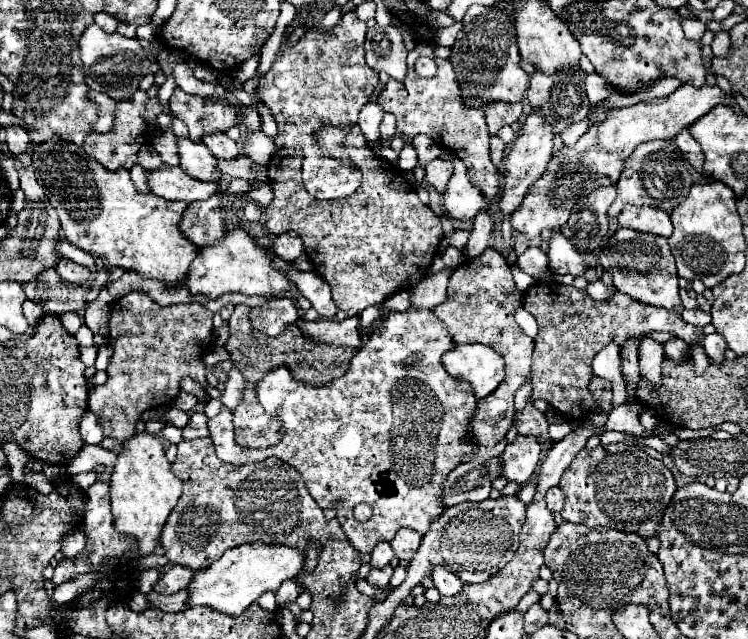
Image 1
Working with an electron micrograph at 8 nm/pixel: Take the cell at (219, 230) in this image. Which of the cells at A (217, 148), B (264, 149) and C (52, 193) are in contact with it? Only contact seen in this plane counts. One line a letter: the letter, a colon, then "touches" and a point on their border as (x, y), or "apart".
A: apart
B: apart
C: touches (183, 233)

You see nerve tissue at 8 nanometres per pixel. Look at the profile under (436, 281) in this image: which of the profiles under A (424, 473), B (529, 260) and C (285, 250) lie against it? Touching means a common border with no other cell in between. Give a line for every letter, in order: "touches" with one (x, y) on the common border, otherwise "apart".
A: touches (422, 308)
B: apart
C: apart

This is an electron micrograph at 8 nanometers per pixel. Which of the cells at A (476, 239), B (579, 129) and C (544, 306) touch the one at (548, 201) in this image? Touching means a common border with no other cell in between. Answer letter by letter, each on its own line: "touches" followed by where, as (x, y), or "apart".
A: apart
B: touches (577, 139)
C: apart

